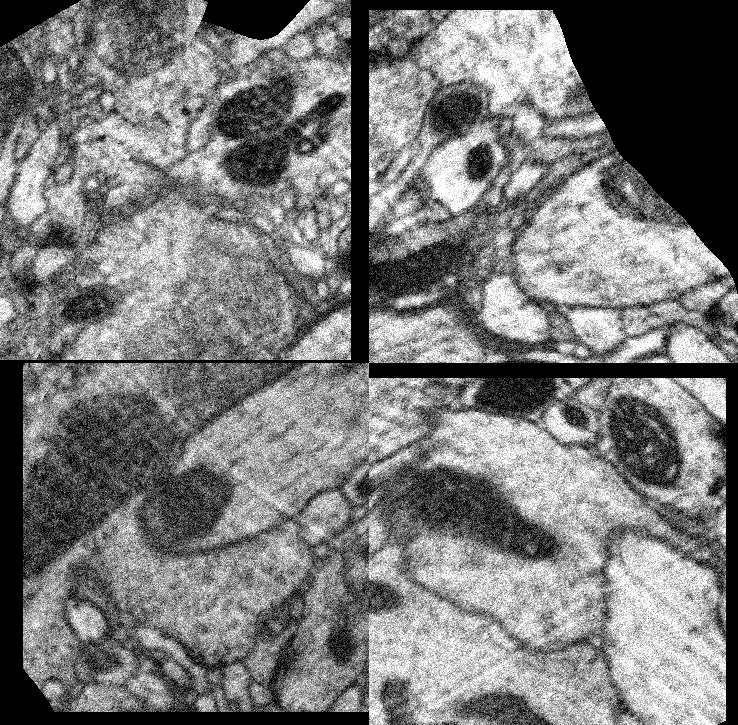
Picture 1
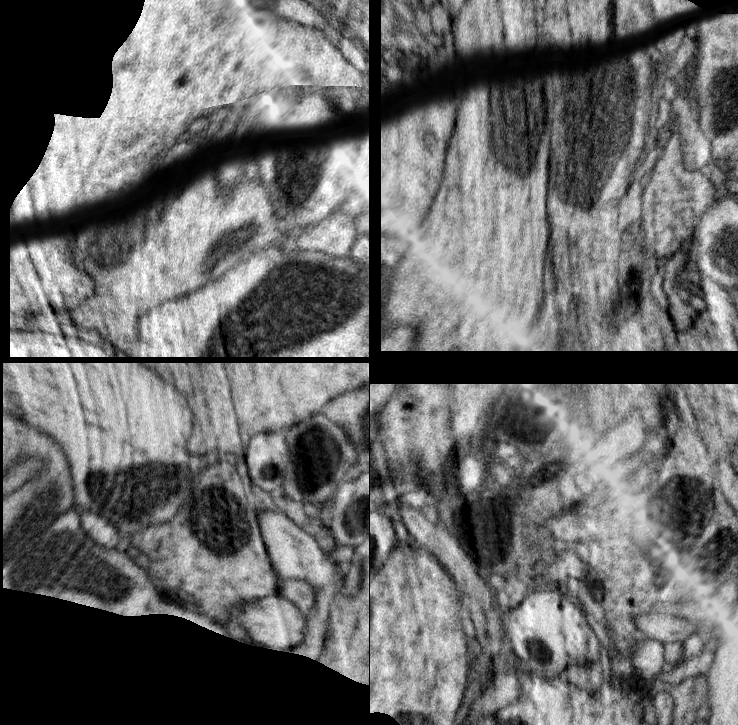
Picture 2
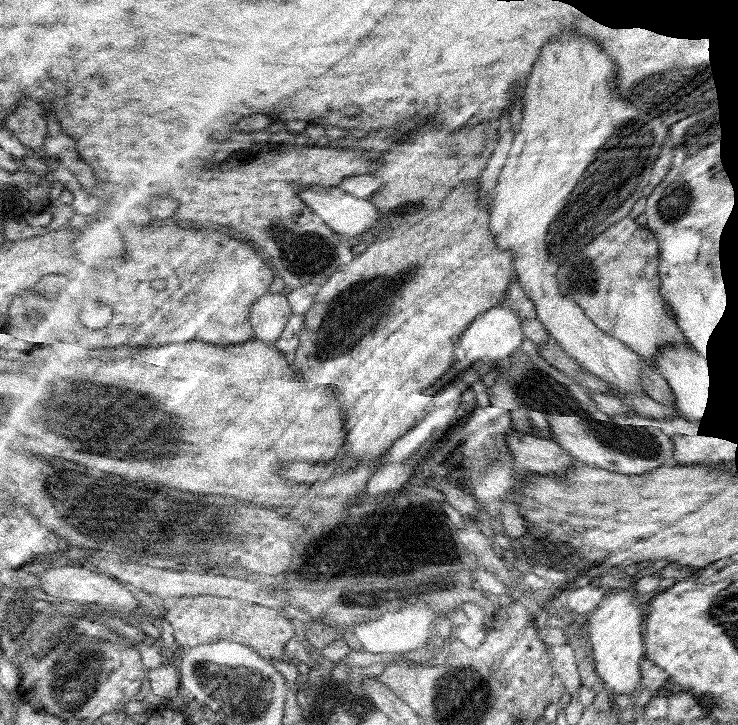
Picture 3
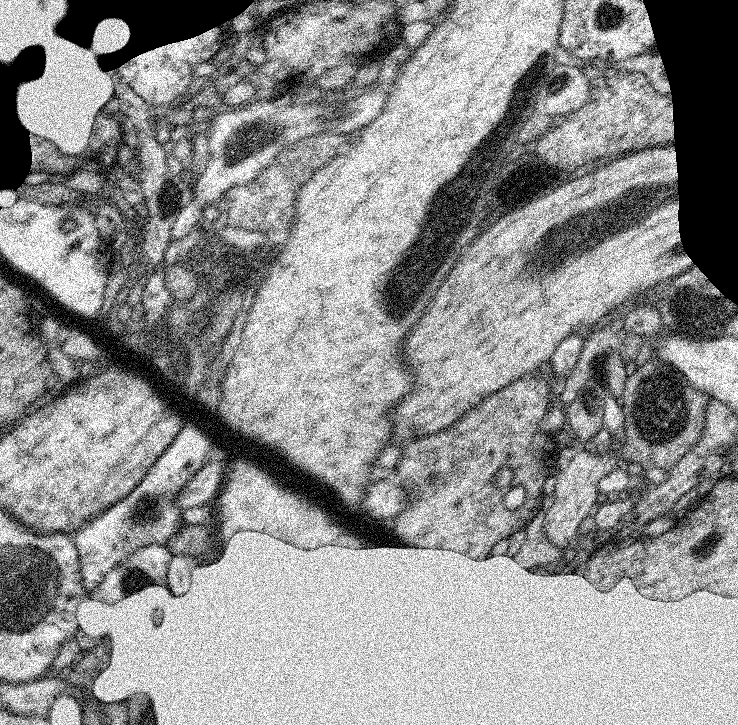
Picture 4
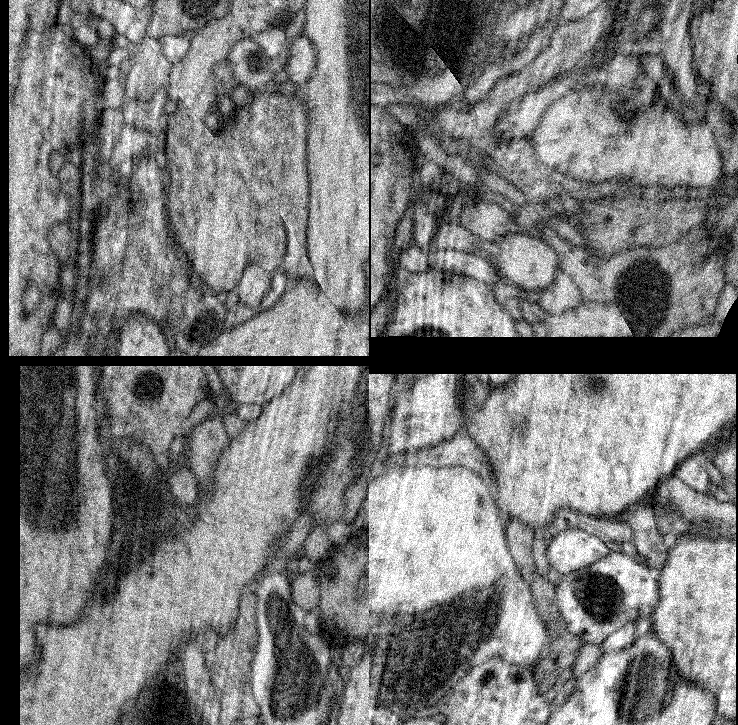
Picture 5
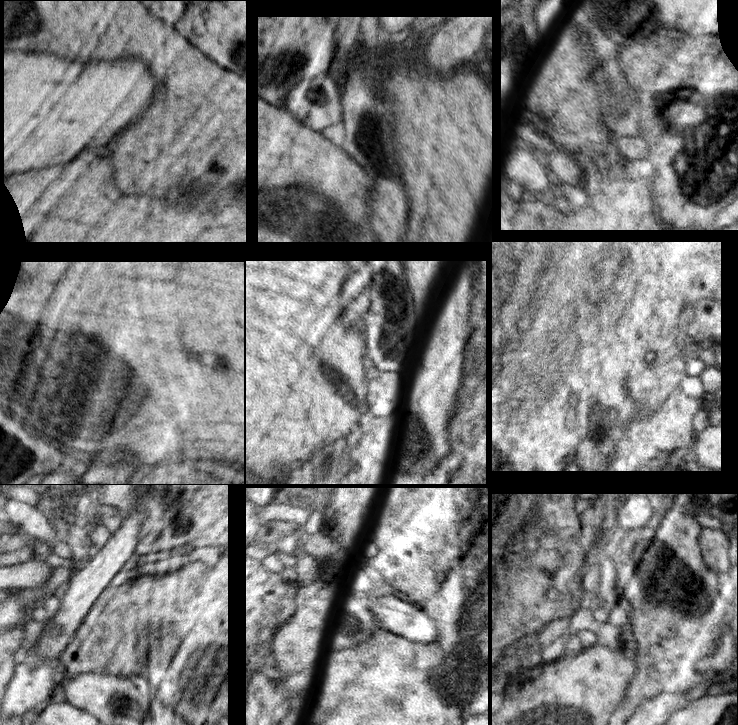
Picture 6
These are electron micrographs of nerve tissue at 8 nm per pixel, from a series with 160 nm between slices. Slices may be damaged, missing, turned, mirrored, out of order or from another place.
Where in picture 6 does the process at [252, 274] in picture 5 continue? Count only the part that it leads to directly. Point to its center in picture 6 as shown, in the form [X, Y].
[385, 393]

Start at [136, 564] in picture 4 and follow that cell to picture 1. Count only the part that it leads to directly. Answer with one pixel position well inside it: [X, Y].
[510, 316]

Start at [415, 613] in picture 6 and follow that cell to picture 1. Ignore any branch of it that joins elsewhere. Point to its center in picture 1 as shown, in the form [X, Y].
[89, 623]

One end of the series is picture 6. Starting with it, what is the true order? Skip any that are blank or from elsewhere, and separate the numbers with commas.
6, 1, 2, 3, 5, 4

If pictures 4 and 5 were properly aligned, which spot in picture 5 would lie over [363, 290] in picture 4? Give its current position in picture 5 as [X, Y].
[122, 614]

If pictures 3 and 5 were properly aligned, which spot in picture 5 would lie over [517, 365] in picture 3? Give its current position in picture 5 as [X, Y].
[586, 585]

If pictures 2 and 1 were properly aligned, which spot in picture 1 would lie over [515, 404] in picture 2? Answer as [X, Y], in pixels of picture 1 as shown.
[291, 323]

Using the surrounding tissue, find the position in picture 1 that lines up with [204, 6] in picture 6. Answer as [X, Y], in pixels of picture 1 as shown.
[721, 486]

